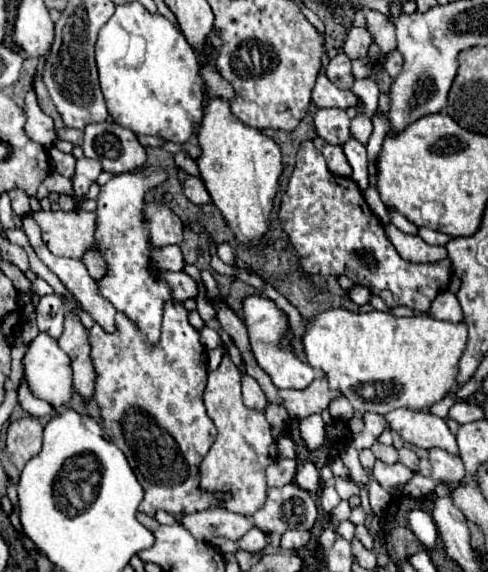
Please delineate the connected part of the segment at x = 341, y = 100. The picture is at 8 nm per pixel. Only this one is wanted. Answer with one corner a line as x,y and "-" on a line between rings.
319,75
317,77
317,83
311,91
311,101
317,109
323,109
323,107
341,107
341,109
347,109
347,107
355,107
357,103
357,95
353,95
353,91
341,91
337,89
329,79
327,75

